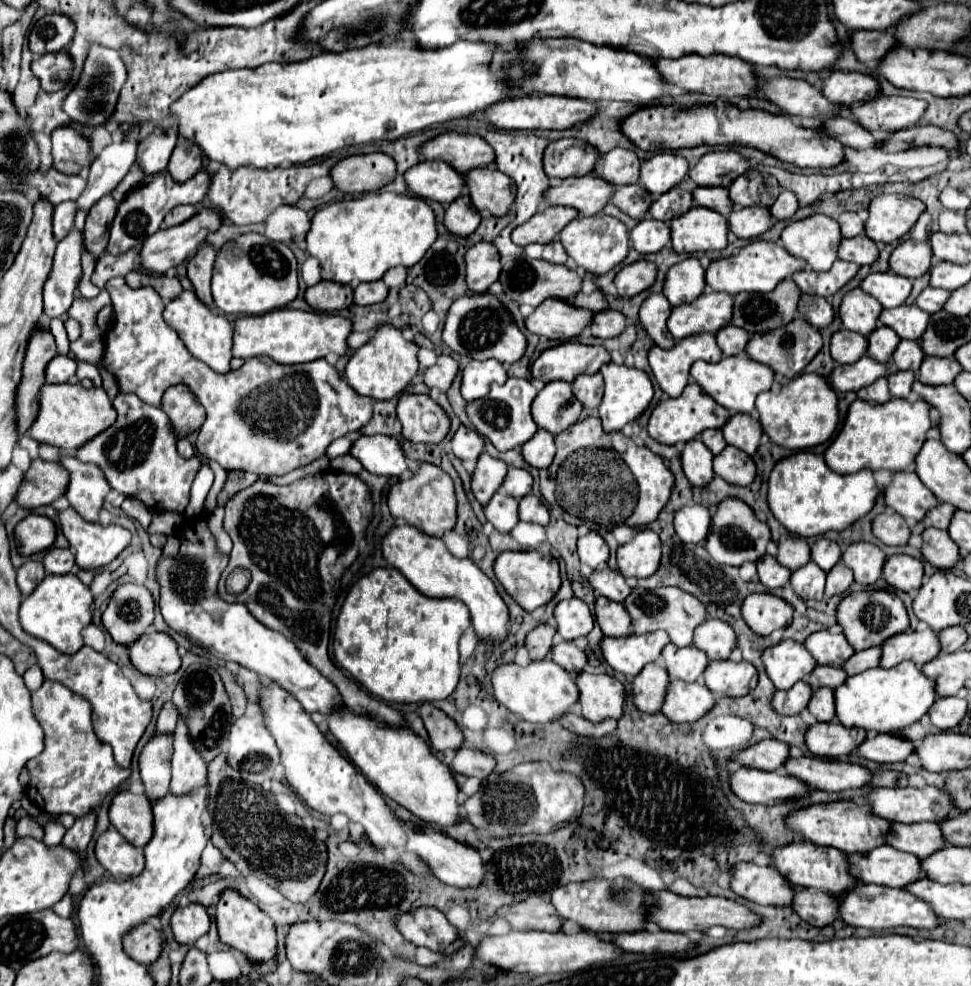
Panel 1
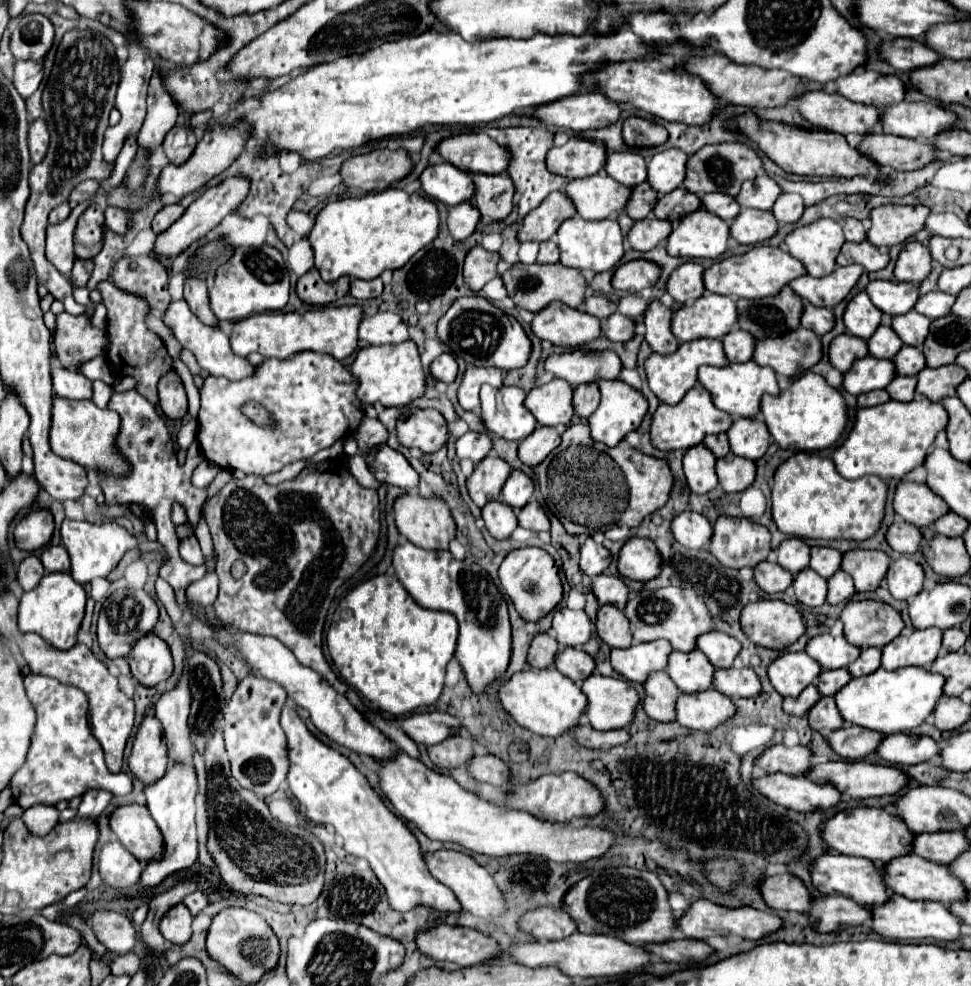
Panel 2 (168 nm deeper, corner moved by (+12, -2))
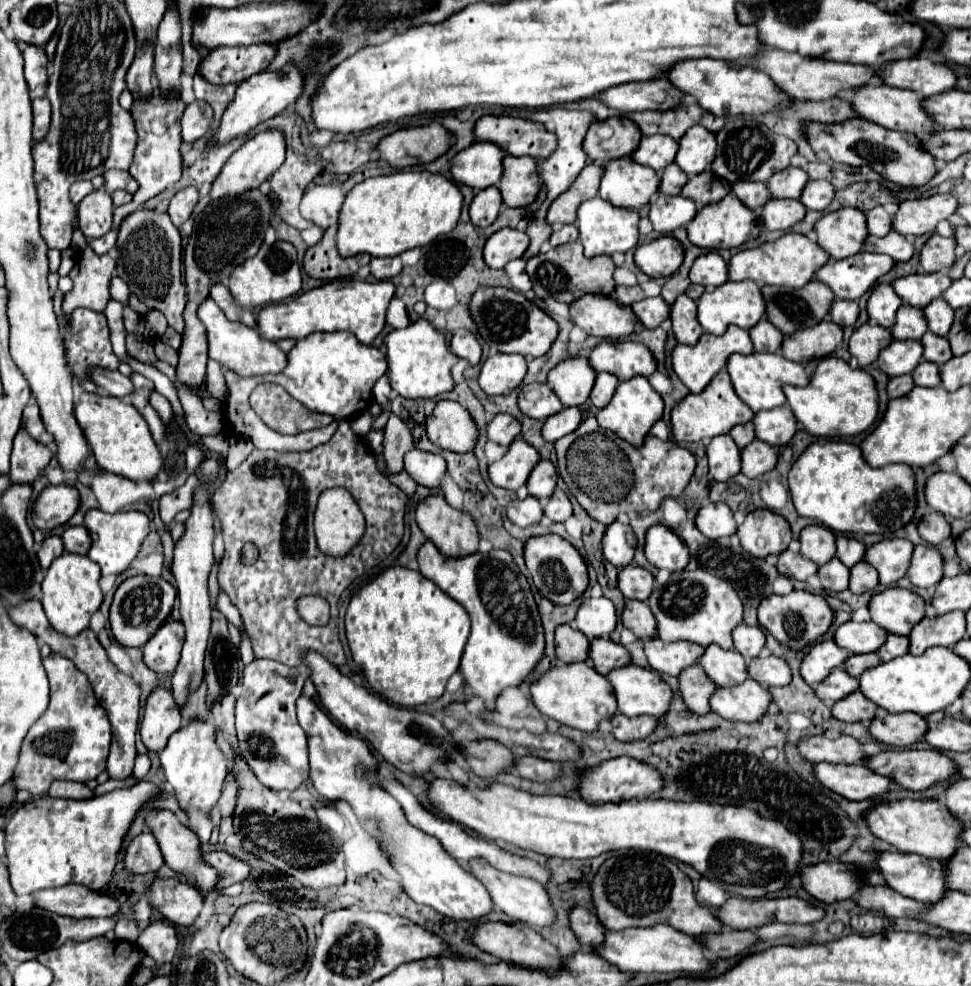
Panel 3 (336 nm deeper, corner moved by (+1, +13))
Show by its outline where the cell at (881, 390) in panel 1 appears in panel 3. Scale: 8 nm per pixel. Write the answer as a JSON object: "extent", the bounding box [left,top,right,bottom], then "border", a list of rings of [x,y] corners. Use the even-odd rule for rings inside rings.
{"extent":[887,375,915,399],"border":[[[905,375],[905,377],[893,377],[887,385],[887,393],[891,399],[897,399],[897,397],[905,397],[911,389],[915,387],[913,383],[913,377],[911,375]]]}

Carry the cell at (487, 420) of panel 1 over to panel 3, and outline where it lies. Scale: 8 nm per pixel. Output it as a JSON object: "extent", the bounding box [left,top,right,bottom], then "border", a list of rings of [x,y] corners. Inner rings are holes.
{"extent":[519,383,563,419],"border":[[[529,383],[519,391],[519,407],[533,419],[547,419],[563,409],[563,403],[545,383]]]}

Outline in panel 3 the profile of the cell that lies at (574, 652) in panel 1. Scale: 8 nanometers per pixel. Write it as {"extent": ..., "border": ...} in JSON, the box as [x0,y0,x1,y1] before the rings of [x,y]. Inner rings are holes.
{"extent":[589,637,631,675],"border":[[[601,637],[601,639],[593,639],[591,641],[589,659],[595,665],[595,671],[599,671],[601,675],[607,675],[611,669],[629,665],[631,655],[629,655],[629,651],[623,645]]]}

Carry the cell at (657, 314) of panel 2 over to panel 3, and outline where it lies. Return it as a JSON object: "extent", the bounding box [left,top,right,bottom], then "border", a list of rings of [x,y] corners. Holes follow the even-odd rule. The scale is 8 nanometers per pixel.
{"extent":[671,295,703,345],"border":[[[679,295],[677,301],[671,305],[671,321],[673,333],[683,345],[695,345],[703,335],[703,329],[697,321],[697,303],[691,301],[687,295]]]}

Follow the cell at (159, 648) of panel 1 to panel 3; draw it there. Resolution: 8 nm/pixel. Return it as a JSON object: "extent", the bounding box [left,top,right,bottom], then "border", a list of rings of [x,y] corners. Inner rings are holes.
{"extent":[143,621,185,673],"border":[[[167,621],[143,647],[143,661],[155,673],[173,673],[185,641],[181,621]]]}

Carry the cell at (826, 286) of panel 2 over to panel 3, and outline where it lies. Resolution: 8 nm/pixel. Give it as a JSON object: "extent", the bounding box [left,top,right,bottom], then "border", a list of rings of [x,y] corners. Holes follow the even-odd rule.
{"extent":[815,251,895,299],"border":[[[861,251],[835,263],[829,261],[829,265],[823,265],[815,277],[829,285],[837,299],[859,299],[893,267],[895,261],[889,255]]]}

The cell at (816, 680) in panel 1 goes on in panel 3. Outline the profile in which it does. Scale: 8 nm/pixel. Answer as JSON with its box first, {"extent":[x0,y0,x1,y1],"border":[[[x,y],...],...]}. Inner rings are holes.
{"extent":[843,653,881,677],"border":[[[877,653],[851,655],[851,657],[845,661],[843,669],[845,669],[851,677],[861,677],[863,671],[867,671],[867,669],[871,669],[871,667],[875,667],[875,665],[879,665],[879,663],[881,663],[881,659],[877,657]]]}

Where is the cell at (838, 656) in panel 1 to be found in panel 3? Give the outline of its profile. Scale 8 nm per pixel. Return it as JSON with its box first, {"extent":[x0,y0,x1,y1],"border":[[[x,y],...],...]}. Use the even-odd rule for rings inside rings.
{"extent":[835,621,887,653],"border":[[[847,621],[835,633],[835,643],[849,649],[849,653],[875,653],[885,641],[887,631],[877,623],[857,623]]]}

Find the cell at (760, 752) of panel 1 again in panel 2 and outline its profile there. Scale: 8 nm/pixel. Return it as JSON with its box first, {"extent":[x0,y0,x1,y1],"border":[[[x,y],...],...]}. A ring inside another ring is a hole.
{"extent":[754,744,812,776],"border":[[[782,744],[766,748],[754,762],[756,768],[762,768],[764,772],[784,772],[790,776],[802,776],[810,768],[810,756],[812,752],[806,746],[792,746],[784,748]]]}

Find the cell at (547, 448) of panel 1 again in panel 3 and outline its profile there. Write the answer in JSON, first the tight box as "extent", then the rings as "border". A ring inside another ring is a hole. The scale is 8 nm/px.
{"extent":[543,407,583,441],"border":[[[565,407],[561,413],[551,415],[543,425],[543,439],[557,441],[569,433],[573,433],[583,421],[583,413],[579,407]]]}

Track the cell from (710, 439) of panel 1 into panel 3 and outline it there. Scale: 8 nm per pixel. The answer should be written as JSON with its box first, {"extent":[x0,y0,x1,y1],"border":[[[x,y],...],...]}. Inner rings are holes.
{"extent":[731,423,755,449],"border":[[[745,423],[745,425],[737,425],[731,433],[733,441],[737,441],[737,445],[743,449],[745,445],[749,445],[755,439],[755,425],[753,423]]]}

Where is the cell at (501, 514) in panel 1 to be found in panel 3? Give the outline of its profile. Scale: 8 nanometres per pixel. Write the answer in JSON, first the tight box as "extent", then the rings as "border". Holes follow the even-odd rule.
{"extent":[507,497,543,527],"border":[[[527,497],[523,501],[515,501],[513,505],[509,505],[507,517],[519,527],[529,527],[541,521],[543,507],[535,497]]]}

